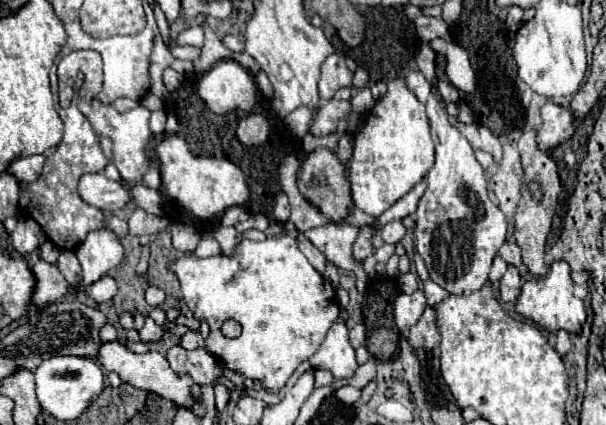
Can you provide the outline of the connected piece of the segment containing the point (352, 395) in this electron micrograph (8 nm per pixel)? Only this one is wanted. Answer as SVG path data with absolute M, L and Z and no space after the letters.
M346 386L346 388L340 388L340 390L336 390L336 398L340 398L346 406L352 406L358 398L361 397L362 391L356 390L356 388L350 388L350 386Z

